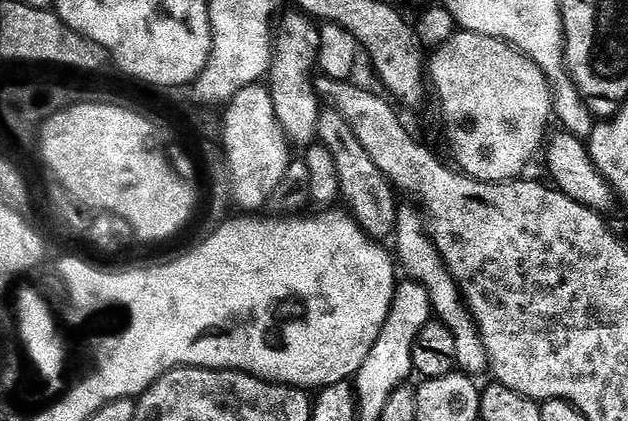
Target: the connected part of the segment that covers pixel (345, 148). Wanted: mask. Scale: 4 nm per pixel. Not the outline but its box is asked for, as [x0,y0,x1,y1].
[316,108,398,240]

